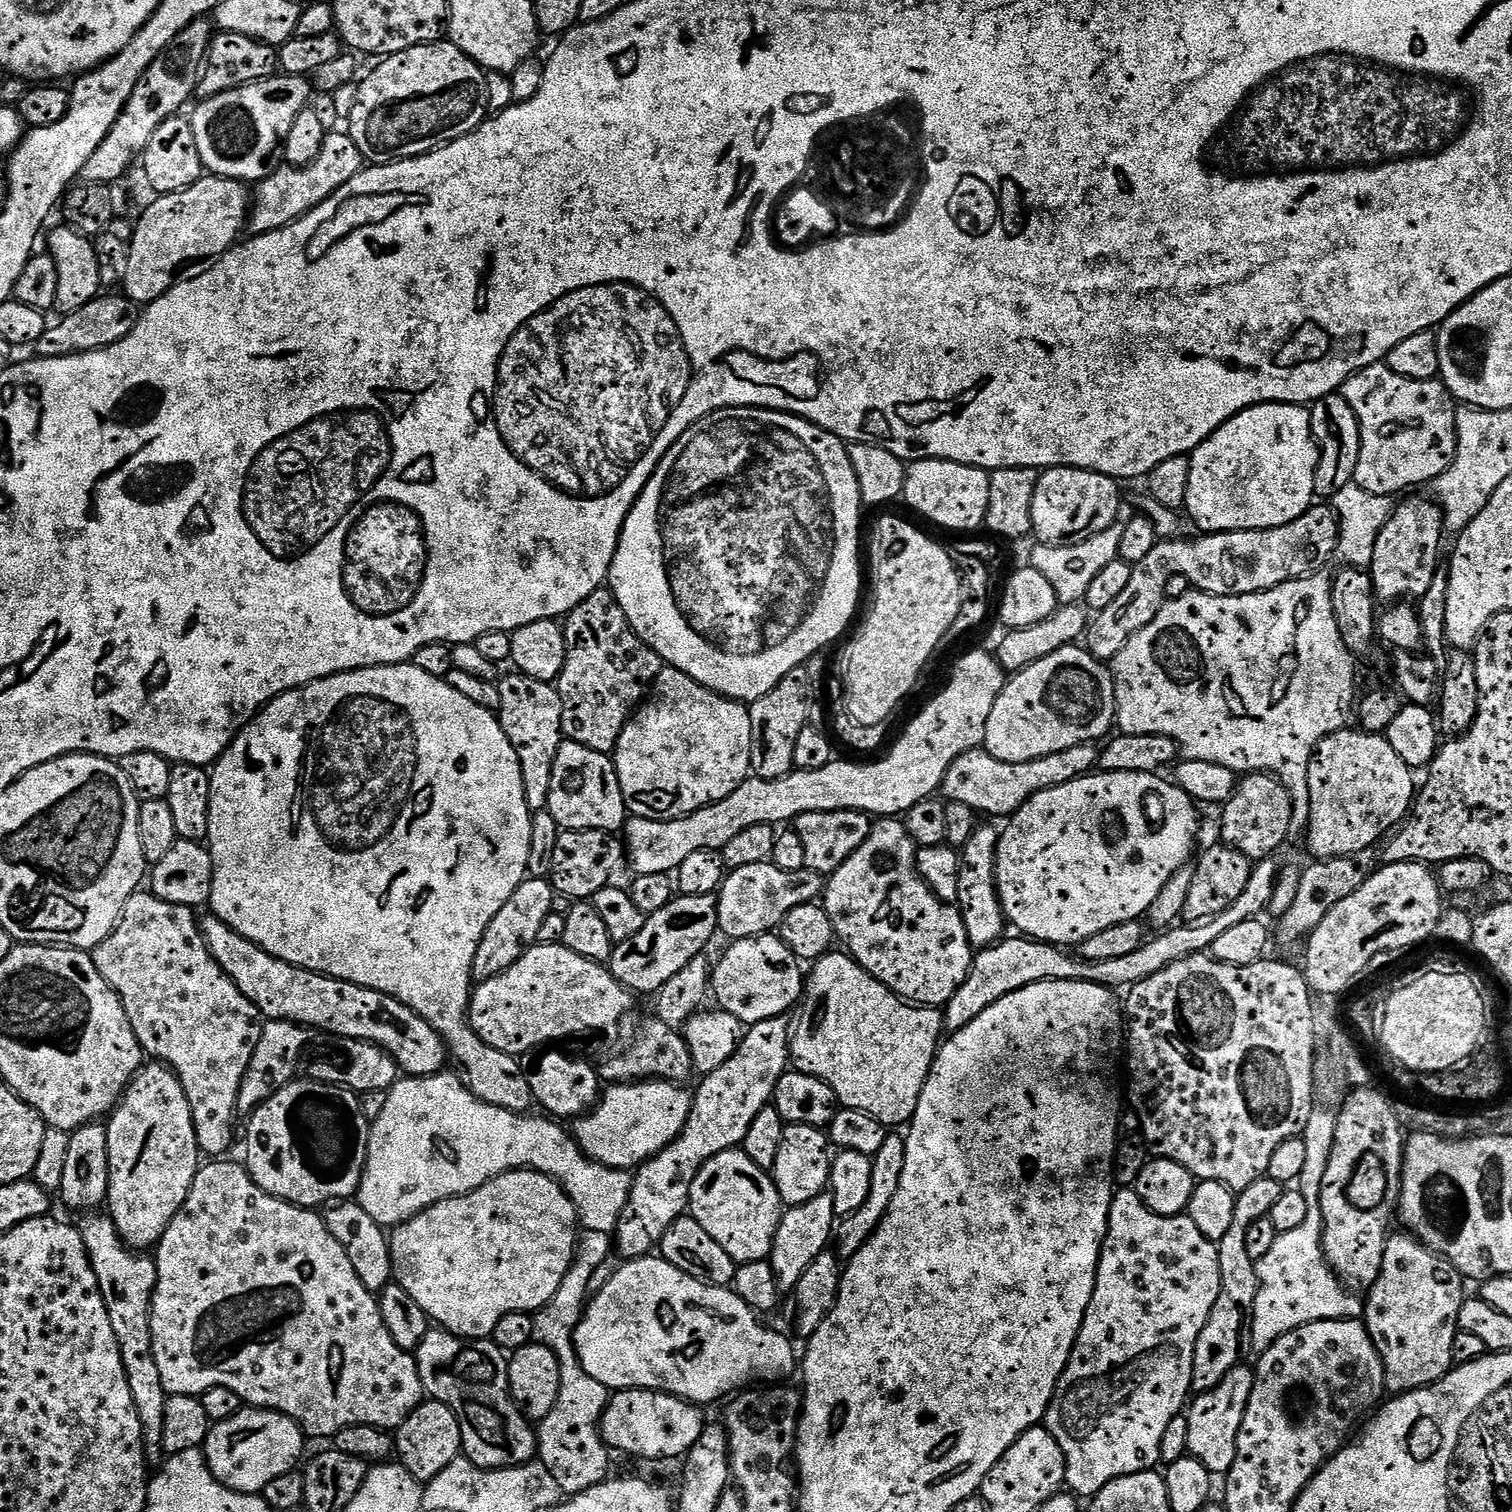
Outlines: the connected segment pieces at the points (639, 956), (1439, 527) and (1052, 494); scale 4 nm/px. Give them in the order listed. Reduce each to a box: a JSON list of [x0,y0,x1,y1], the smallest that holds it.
[[610,895,718,994],[1370,494,1446,602],[1030,468,1121,548]]

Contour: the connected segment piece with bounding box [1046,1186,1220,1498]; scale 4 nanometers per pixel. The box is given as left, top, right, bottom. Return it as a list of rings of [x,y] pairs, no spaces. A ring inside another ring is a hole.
[[[1132,1186],[1113,1191],[1094,1294],[1046,1417],[1049,1434],[1062,1446],[1067,1487],[1077,1497],[1093,1498],[1112,1479],[1155,1469],[1161,1463],[1162,1434],[1189,1403],[1194,1346],[1210,1310],[1214,1310],[1214,1302],[1218,1302],[1219,1253],[1219,1247],[1194,1226],[1187,1214],[1154,1214]]]

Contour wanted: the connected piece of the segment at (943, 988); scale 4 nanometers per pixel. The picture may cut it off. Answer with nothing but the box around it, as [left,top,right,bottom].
[822,819,974,1006]

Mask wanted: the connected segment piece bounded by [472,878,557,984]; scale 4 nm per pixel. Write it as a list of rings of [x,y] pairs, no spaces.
[[[526,878],[510,894],[510,902],[494,914],[494,922],[486,926],[486,934],[482,934],[482,942],[478,946],[478,954],[474,954],[474,966],[472,967],[472,979],[476,984],[486,982],[498,974],[502,974],[518,958],[527,954],[529,948],[536,943],[538,929],[542,926],[542,921],[546,919],[546,914],[550,914],[551,903],[557,893],[553,892],[551,883],[544,878]]]

